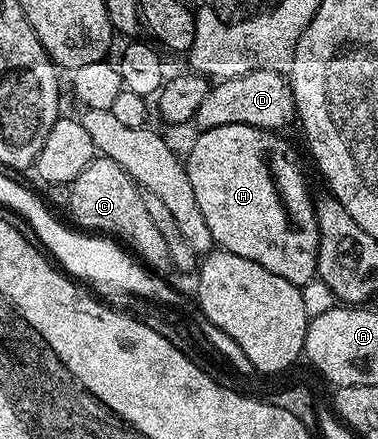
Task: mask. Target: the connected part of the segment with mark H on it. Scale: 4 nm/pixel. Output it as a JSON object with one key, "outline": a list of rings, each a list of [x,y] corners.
{"outline":[[[247,124],[216,126],[197,134],[190,153],[185,153],[184,163],[188,182],[192,182],[196,193],[196,206],[204,214],[204,222],[208,222],[211,241],[221,251],[248,258],[293,284],[301,286],[315,279],[318,270],[316,200],[310,197],[297,154],[281,140],[281,135]]]}

